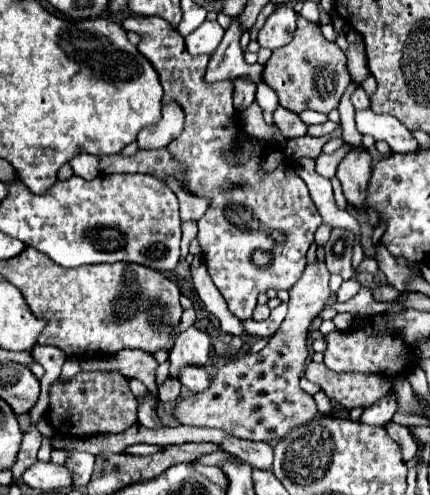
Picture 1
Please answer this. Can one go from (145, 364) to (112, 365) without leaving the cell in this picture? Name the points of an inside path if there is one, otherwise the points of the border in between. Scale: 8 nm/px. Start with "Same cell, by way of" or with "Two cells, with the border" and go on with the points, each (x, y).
Same cell, by way of (131, 360)

